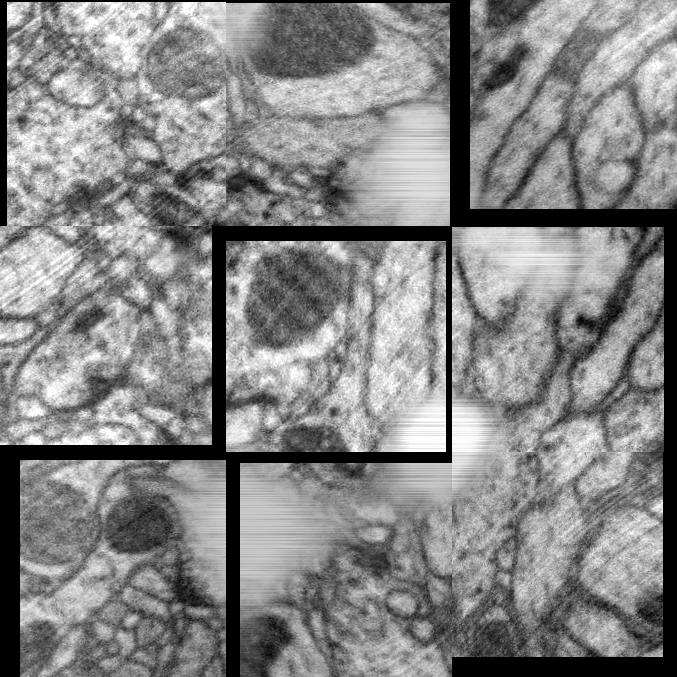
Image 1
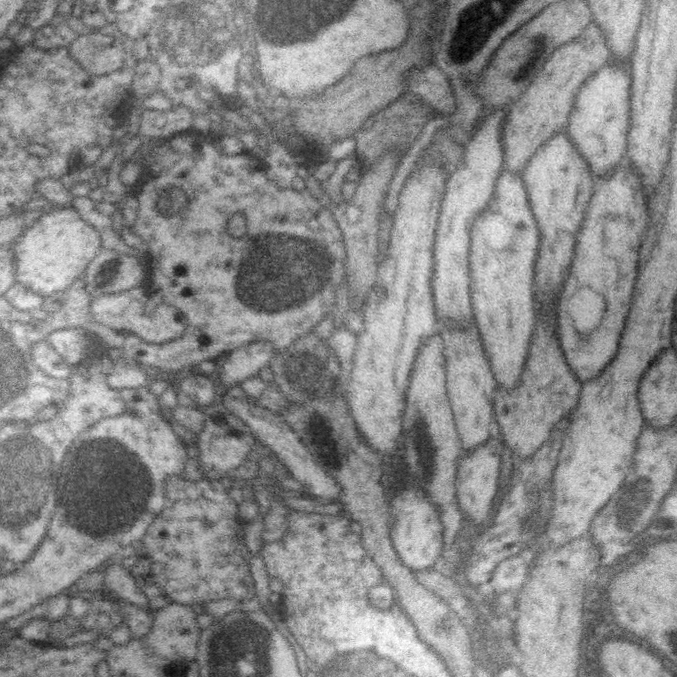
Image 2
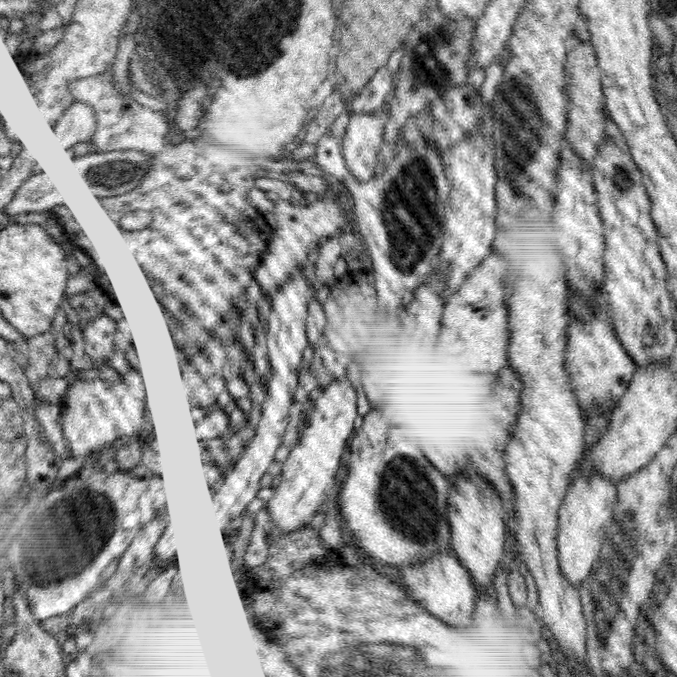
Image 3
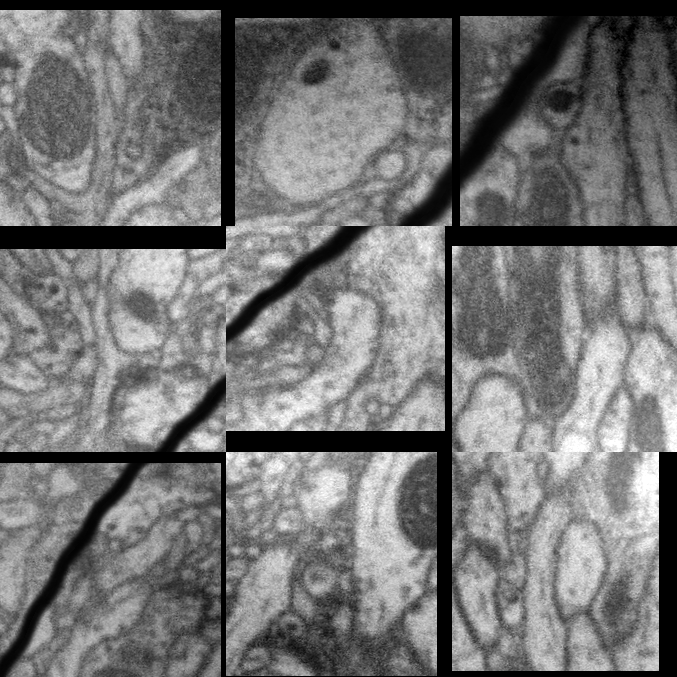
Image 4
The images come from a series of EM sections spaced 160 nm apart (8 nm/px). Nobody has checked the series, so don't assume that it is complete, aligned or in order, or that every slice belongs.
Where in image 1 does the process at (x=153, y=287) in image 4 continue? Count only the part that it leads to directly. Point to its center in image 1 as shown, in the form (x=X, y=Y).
(x=24, y=278)

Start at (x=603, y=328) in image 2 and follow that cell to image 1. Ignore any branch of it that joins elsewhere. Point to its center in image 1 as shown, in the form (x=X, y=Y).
(x=610, y=238)

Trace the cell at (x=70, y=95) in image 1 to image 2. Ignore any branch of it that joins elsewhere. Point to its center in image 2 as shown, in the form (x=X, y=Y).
(x=99, y=54)

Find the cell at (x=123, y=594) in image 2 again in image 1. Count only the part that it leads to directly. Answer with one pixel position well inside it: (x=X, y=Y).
(x=147, y=579)

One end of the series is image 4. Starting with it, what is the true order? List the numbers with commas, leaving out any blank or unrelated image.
4, 3, 2, 1

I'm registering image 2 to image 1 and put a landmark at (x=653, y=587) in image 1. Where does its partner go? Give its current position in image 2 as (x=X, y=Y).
(x=676, y=608)

